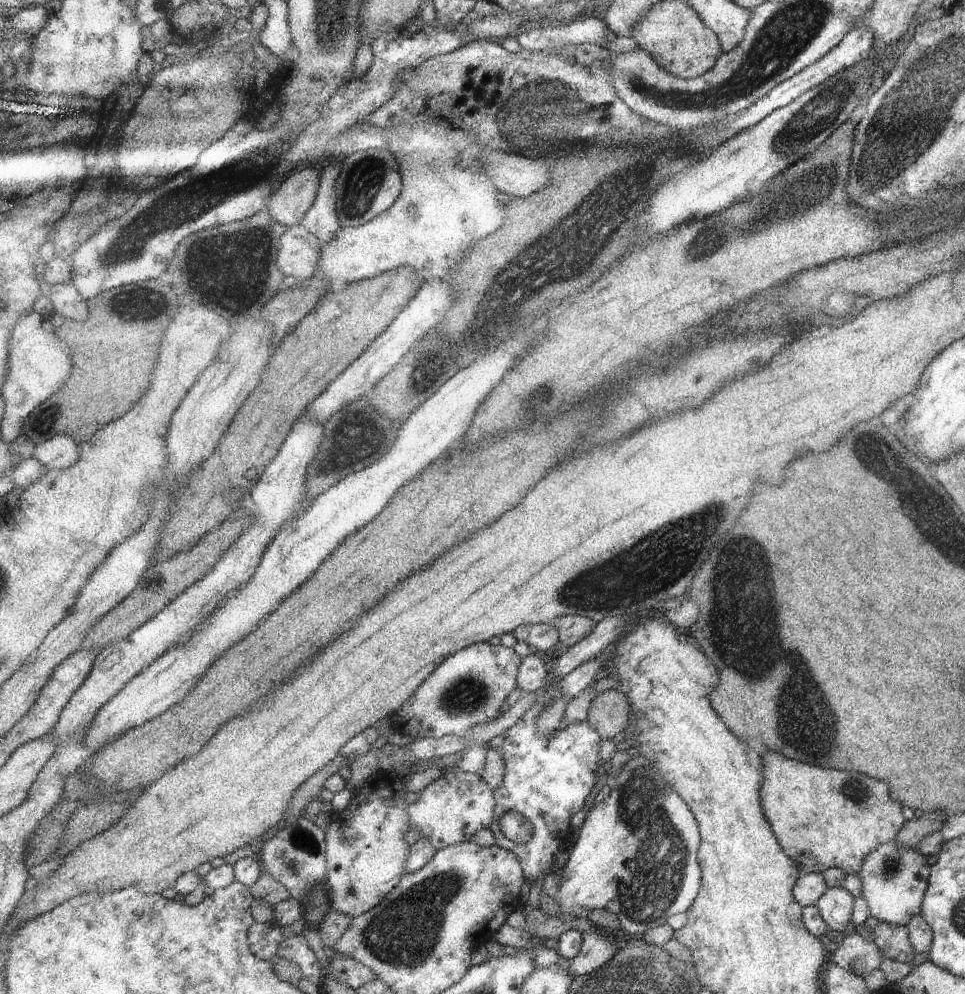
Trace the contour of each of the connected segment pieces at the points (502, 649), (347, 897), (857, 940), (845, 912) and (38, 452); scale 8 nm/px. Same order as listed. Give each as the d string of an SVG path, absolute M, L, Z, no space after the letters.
M485 641L465 647L442 662L411 698L392 714L394 728L414 740L441 738L448 734L469 733L471 727L499 718L503 702L513 688L520 688L518 674L522 660L513 647L503 644L493 645Z
M384 763L378 772L361 790L355 790L343 811L330 813L331 822L326 830L328 867L324 888L331 908L353 918L369 912L387 898L402 881L409 858L405 838L411 830L411 822L403 794L414 786L401 780L404 769L394 770Z
M845 935L841 944L831 949L828 959L843 970L855 973L859 977L877 969L881 962L881 952L874 941L865 941L860 935Z
M828 887L814 904L828 930L843 932L849 924L853 897L843 888Z
M55 434L51 440L36 444L32 456L38 458L49 470L68 469L75 466L82 458L79 442L71 435Z

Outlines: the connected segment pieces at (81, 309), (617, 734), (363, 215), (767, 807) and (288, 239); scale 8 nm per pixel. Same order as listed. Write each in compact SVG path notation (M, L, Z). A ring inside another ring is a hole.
M59 283L51 286L49 298L54 304L54 312L66 319L86 321L90 317L88 301L74 285Z
M620 688L601 694L592 704L589 722L604 740L620 739L632 727L634 706Z
M377 148L357 151L346 157L345 171L337 187L337 214L343 227L366 225L389 210L403 190L403 178L393 151Z
M767 750L764 755L761 756L764 766L764 781L762 784L762 790L760 791L760 797L762 798L763 814L770 824L772 833L775 835L781 850L796 864L800 874L807 873L822 873L824 870L831 867L839 869L841 872L847 874L859 874L861 865L865 860L865 857L874 851L879 845L886 842L893 841L894 836L898 833L898 830L903 826L905 820L901 815L901 807L898 802L893 802L888 795L888 786L885 782L875 780L874 778L865 776L864 774L855 771L838 771L835 769L824 769L819 765L808 765L802 762L797 762L793 759L785 758L782 754Z
M295 225L281 236L277 264L287 276L297 276L298 281L312 279L320 260L321 244L303 225Z

